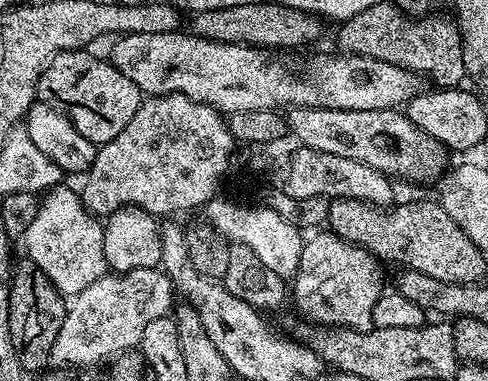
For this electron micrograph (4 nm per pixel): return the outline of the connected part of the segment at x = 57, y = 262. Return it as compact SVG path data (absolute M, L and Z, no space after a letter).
M56 186L39 200L37 214L25 225L27 232L23 236L23 244L27 247L26 259L35 264L50 278L51 285L64 298L76 296L85 286L93 286L108 271L105 262L105 246L103 245L103 224L88 212L83 205L83 197L71 188Z

